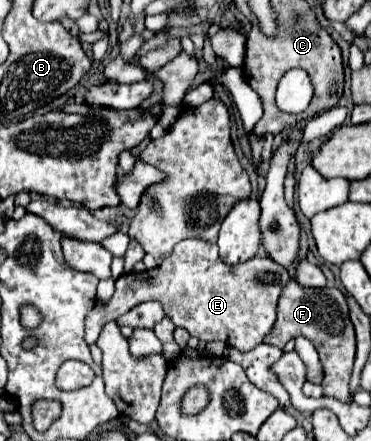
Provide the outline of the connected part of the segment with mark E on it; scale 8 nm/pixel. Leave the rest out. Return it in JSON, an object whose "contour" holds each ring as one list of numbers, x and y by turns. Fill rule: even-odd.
{"contour":[[187,238,183,242,179,242,173,250,173,254,169,258,163,260,161,266,153,268,153,270,145,270,145,272,133,272,133,274,123,274,117,282,115,282,115,294,113,298,103,304,97,302,97,306,87,314,87,322,85,322,85,342,91,346,97,342,99,332,103,328,105,322,119,318,121,314,129,312,133,306,147,302,147,300,155,300,163,304,163,310,167,314,167,318,175,324,185,328,191,336,197,336,203,342,211,342,211,340,221,340,241,352,247,352,251,348,255,348,257,344,263,342,263,336,269,334,271,326,275,324,275,308,277,308,277,298,281,294,281,290,285,288,285,284,291,280,291,276,287,278,287,268,277,264,275,260,269,260,269,256,255,256,245,264,237,264,237,266,229,266,225,262,219,260,219,250,217,244,205,242,201,238]]}

